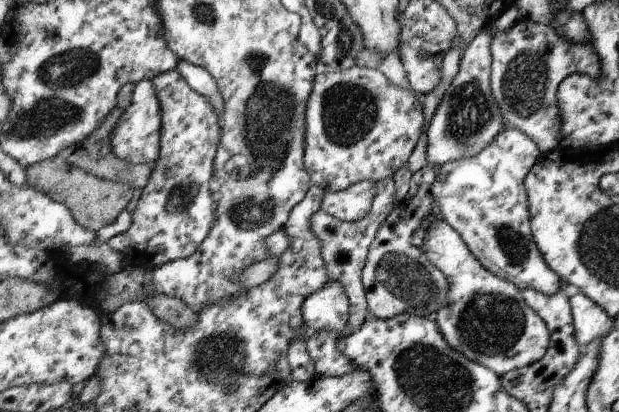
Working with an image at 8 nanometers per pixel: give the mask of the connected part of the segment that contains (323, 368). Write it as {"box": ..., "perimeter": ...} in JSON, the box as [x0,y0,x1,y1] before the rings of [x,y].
{"box":[306,330,359,378],"perimeter":[[[334,330],[310,332],[306,341],[307,352],[314,360],[316,375],[328,378],[350,374],[359,367],[338,350],[338,334]]]}

